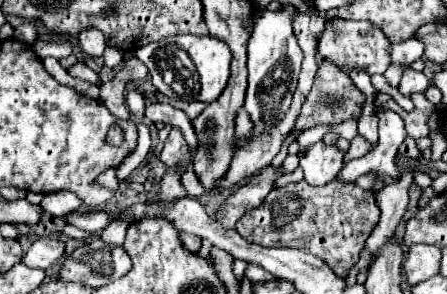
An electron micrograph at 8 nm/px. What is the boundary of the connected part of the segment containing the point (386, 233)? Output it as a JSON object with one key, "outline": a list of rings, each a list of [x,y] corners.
{"outline":[[[404,172],[402,178],[376,192],[376,202],[382,210],[380,222],[372,236],[368,236],[364,248],[370,252],[370,258],[376,258],[376,252],[394,236],[398,222],[402,220],[408,206],[408,188],[412,186],[412,172]]]}

